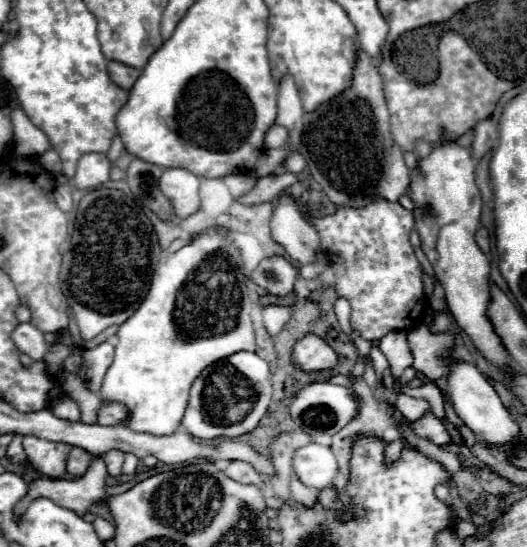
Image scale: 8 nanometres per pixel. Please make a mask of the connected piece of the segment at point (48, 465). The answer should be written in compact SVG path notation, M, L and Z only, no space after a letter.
M34 435L24 437L22 445L24 445L24 451L28 455L28 463L36 471L40 471L44 477L60 479L66 475L66 459L68 459L72 445L44 441L44 439L38 439Z

